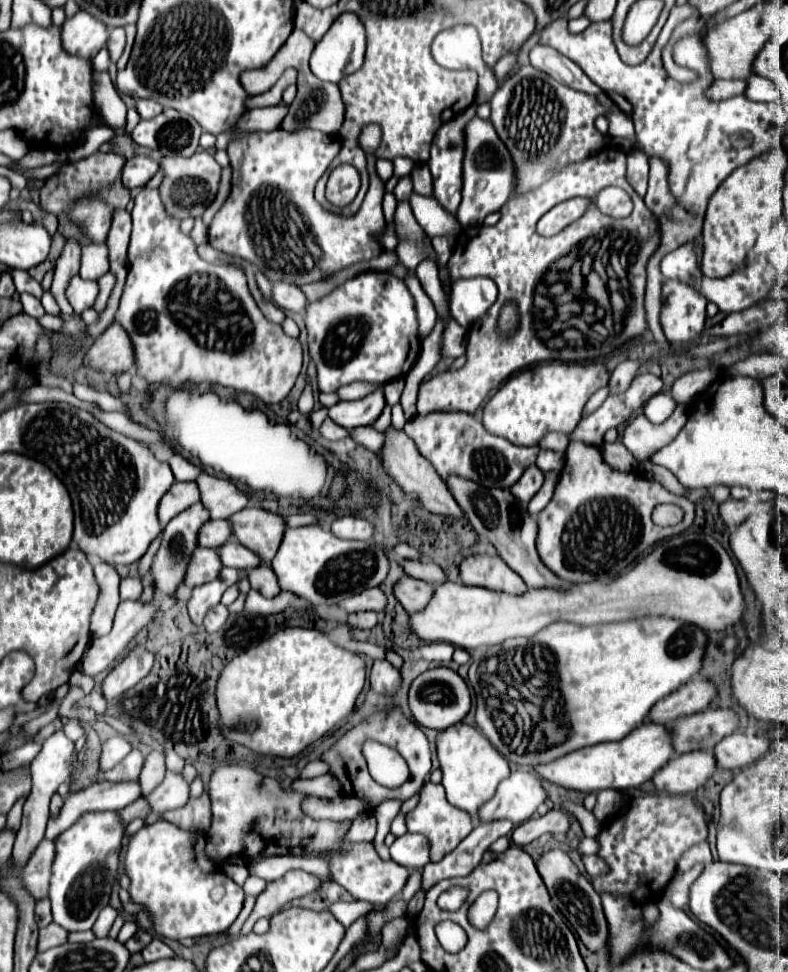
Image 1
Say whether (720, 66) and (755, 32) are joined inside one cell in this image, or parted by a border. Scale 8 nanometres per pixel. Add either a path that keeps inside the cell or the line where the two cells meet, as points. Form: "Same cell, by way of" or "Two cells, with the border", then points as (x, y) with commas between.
Same cell, by way of (728, 58)

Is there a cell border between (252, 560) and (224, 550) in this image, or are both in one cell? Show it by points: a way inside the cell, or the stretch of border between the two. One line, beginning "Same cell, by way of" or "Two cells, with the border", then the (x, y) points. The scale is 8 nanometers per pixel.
Same cell, by way of (238, 554)

